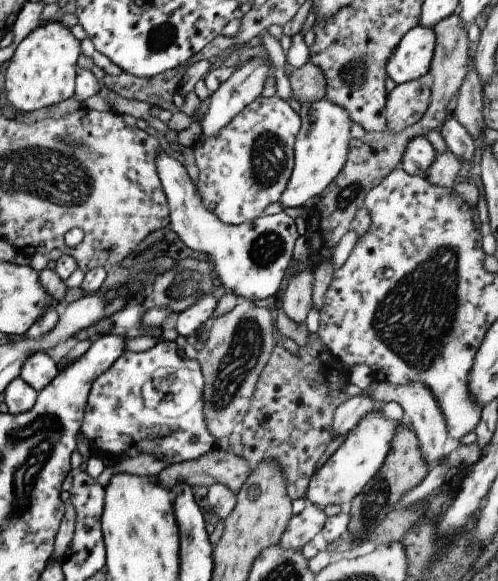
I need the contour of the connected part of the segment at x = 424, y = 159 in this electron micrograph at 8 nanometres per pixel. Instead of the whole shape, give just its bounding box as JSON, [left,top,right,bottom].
[399,135,435,175]

